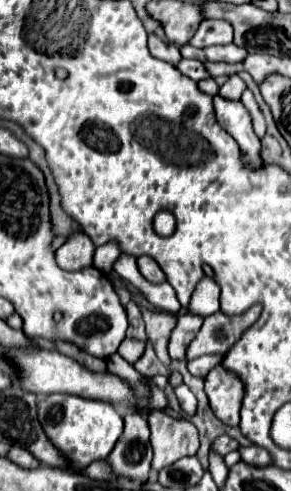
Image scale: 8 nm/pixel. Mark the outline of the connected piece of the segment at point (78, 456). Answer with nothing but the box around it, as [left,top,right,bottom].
[37,393,123,471]

